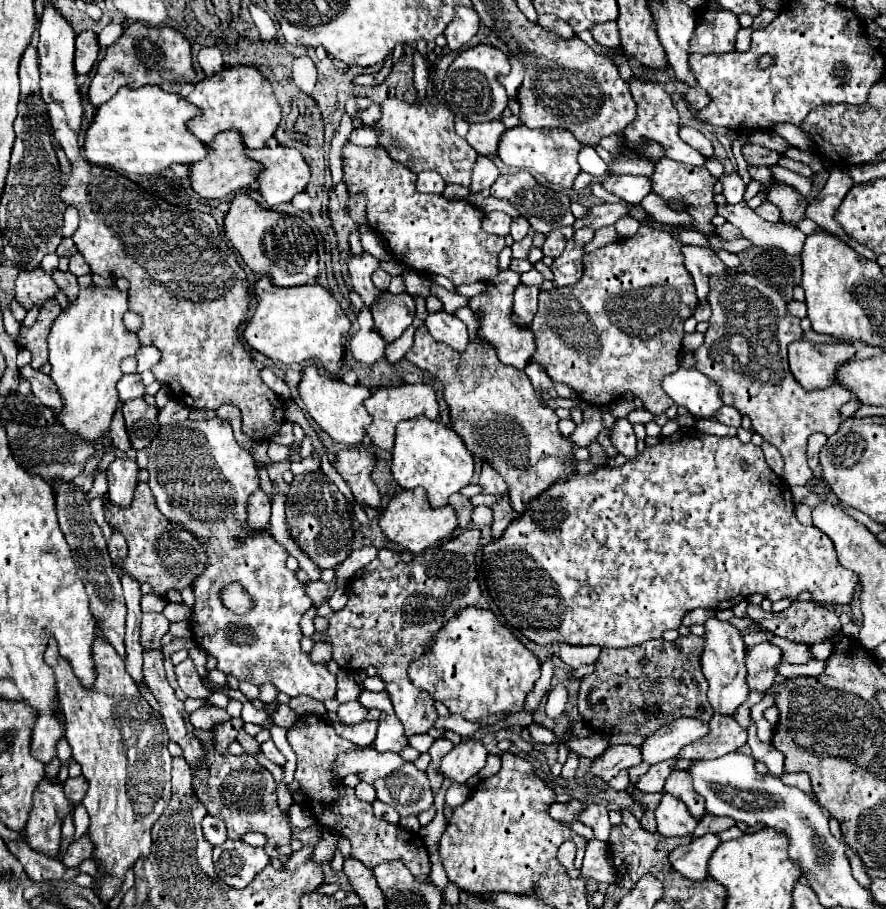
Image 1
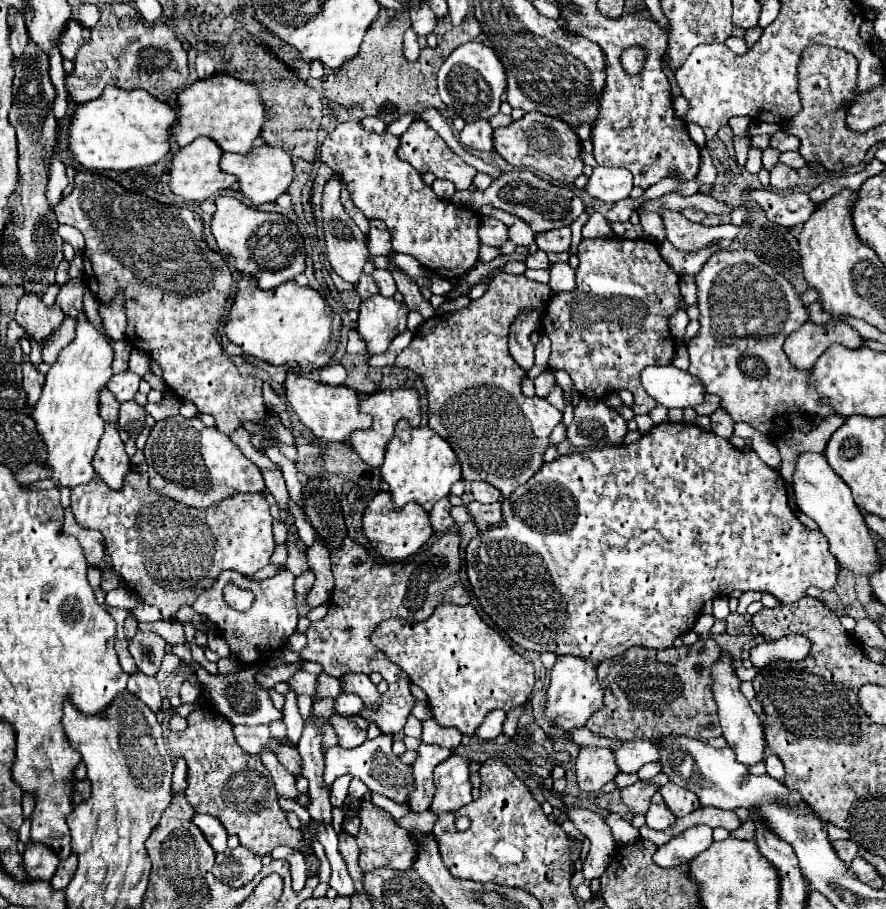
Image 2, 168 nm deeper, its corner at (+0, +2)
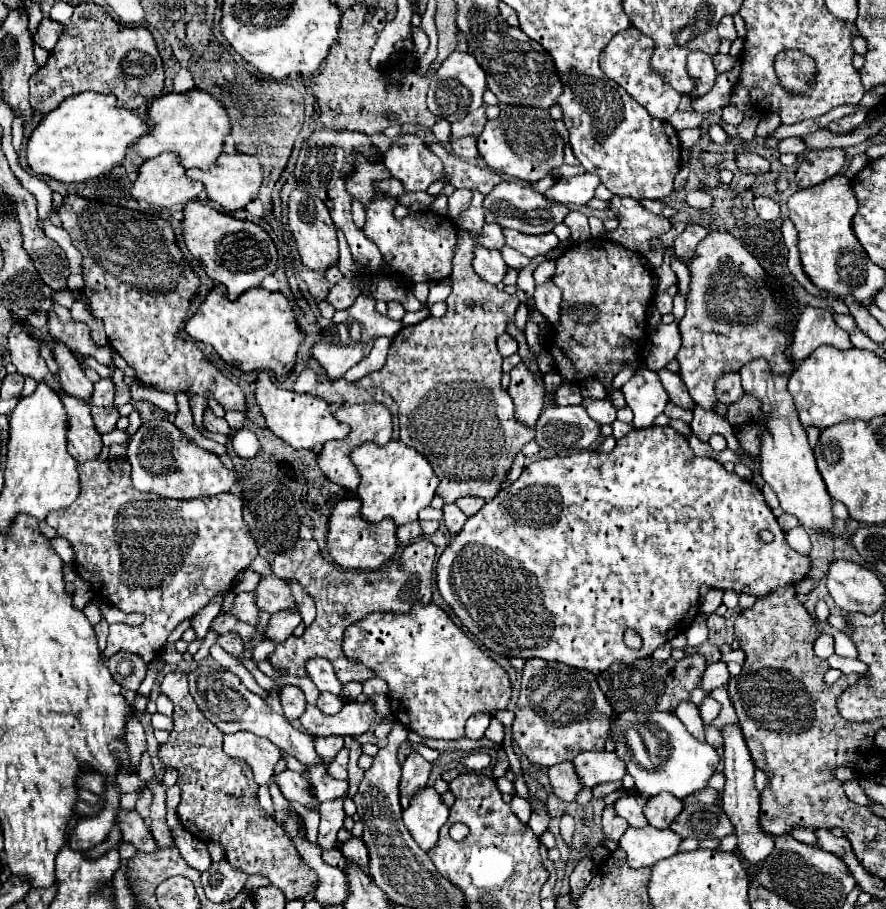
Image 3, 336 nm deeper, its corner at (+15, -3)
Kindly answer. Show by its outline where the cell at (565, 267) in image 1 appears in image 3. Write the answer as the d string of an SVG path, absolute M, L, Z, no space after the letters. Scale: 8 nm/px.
M552 281L544 283L542 287L536 287L536 293L534 293L534 305L536 305L536 309L538 309L550 323L554 323L554 325L558 325L560 311L562 311L562 307L560 307L560 297L562 297L562 293L560 293L560 289L558 289Z

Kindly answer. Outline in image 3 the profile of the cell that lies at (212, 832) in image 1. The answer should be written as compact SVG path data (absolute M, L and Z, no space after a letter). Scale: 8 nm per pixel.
M178 825L176 829L172 829L172 837L176 841L176 847L180 851L180 855L186 859L186 863L192 865L192 869L196 871L204 871L210 867L210 853L206 849L206 843L196 839L194 835L190 835L182 825Z

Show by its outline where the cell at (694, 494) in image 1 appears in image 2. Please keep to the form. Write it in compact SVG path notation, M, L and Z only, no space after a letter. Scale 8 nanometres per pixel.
M663 422L659 426L653 426L635 444L585 450L571 456L561 456L553 462L545 462L527 484L519 486L511 498L503 500L501 522L491 526L487 532L481 532L467 544L467 574L473 586L473 594L481 602L481 608L503 632L507 632L513 642L525 650L571 654L603 662L607 658L623 654L631 646L647 646L655 650L673 646L673 640L677 636L693 628L695 618L707 600L729 598L733 590L767 592L773 594L781 604L797 602L805 596L805 590L809 586L833 590L839 580L839 564L829 552L825 534L821 530L803 526L791 512L787 504L787 490L779 472L769 468L753 450L745 454L737 450L729 440L719 438L713 432L705 432L695 424Z

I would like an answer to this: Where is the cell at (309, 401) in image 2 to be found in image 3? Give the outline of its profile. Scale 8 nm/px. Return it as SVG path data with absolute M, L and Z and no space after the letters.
M260 371L256 379L256 391L254 391L256 405L260 407L262 417L266 419L266 425L270 431L282 439L284 443L292 445L294 449L312 449L318 451L326 441L332 439L344 439L350 433L350 427L346 423L340 423L332 417L328 403L316 395L298 395L294 391L276 387L270 379L268 371Z

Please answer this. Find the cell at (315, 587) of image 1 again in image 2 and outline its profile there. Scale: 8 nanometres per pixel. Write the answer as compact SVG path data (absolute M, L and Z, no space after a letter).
M309 568L307 572L303 572L303 574L295 580L295 592L301 594L301 596L305 596L305 594L309 592L309 588L313 586L313 580L315 580L315 576L311 574L311 568Z

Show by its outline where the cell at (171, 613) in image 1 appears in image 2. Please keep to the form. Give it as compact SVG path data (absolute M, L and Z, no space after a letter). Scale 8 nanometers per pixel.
M137 606L133 610L133 616L139 620L139 622L159 622L161 620L161 614L159 614L159 608L157 606Z

